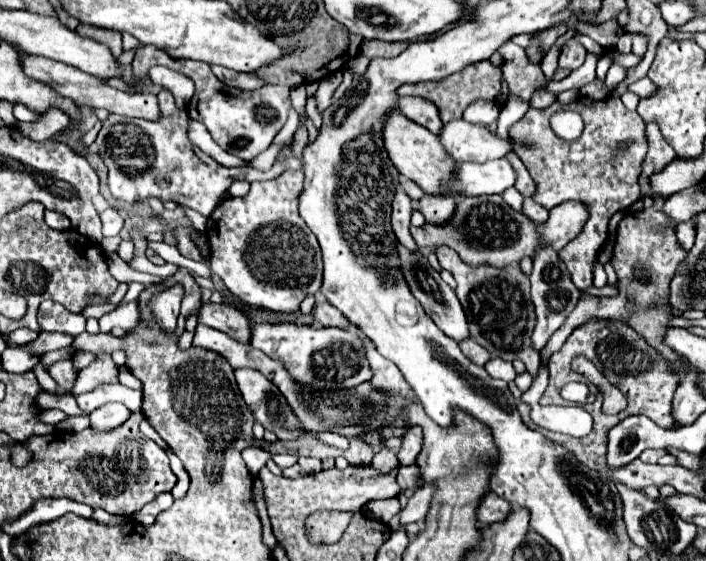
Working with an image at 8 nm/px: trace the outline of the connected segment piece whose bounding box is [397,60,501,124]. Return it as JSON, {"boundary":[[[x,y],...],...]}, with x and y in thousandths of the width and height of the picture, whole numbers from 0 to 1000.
{"boundary":[[[693,107],[676,111],[676,114],[664,114],[659,118],[653,128],[644,128],[622,146],[596,146],[591,153],[568,153],[565,157],[565,171],[596,171],[608,182],[613,182],[622,196],[622,207],[627,214],[627,221],[647,214],[656,207],[656,196],[673,182],[676,175],[690,175],[690,178],[701,178],[701,171],[710,164],[710,128],[707,121],[701,121]]]}

